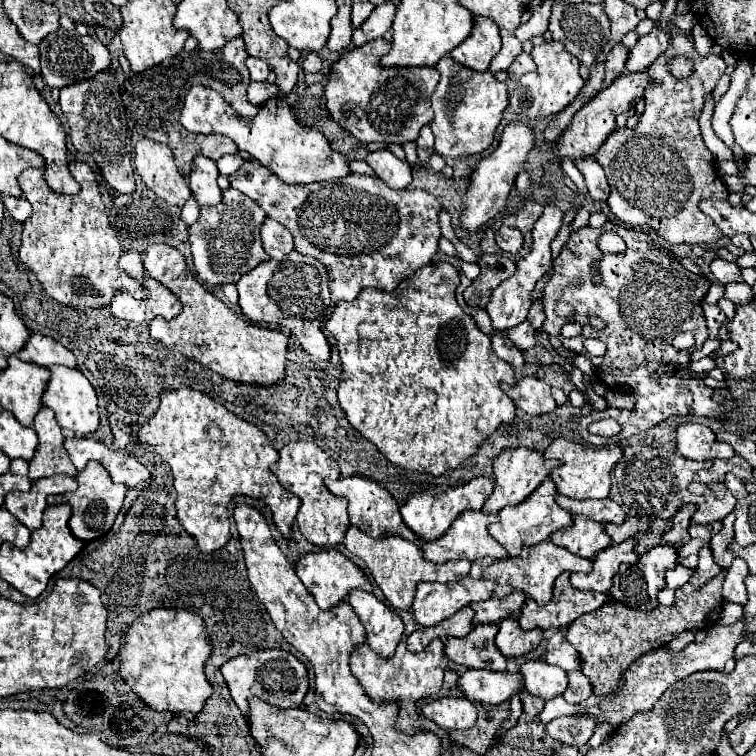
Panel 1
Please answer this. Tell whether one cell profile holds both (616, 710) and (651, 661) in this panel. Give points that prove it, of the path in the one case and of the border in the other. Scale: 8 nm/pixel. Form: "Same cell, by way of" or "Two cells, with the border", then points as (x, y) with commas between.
Same cell, by way of (644, 667)

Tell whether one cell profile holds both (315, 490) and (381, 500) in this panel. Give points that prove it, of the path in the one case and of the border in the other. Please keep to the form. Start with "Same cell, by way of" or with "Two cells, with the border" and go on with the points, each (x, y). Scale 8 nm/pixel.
Two cells, with the border (341, 477), (339, 480), (326, 478), (325, 485), (334, 496), (344, 497), (348, 500), (351, 525)

